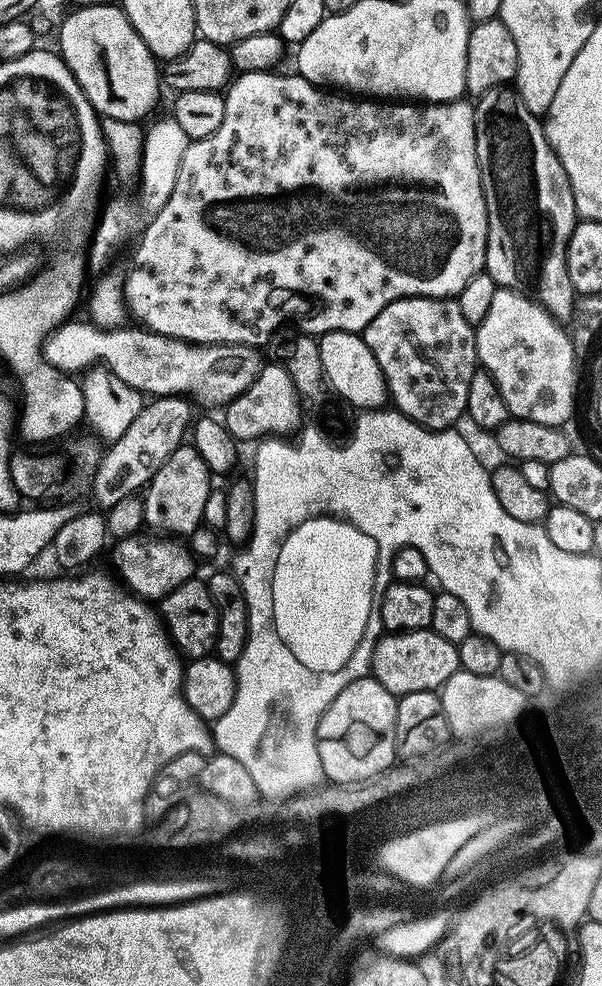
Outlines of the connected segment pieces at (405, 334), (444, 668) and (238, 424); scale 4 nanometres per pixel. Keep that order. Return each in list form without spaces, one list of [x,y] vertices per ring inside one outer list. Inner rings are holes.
[[[407,296],[405,300],[390,302],[364,327],[363,338],[370,346],[370,354],[378,358],[388,393],[395,411],[409,416],[416,424],[433,430],[448,430],[459,416],[465,415],[468,407],[468,356],[474,352],[474,330],[462,318],[459,303],[452,298],[431,296]]]
[[[419,628],[417,632],[384,634],[372,652],[371,675],[397,698],[415,692],[436,692],[460,668],[456,649],[457,645],[426,628]]]
[[[265,363],[257,374],[255,382],[245,392],[235,396],[222,412],[222,423],[232,439],[237,442],[284,438],[299,420],[302,420],[302,413],[298,397],[288,378],[287,367],[281,363],[280,365]]]

